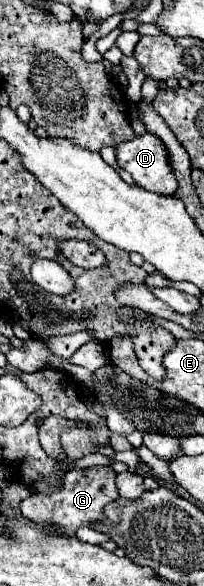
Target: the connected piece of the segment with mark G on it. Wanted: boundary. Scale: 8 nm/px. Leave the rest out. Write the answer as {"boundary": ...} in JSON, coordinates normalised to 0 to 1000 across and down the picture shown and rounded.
{"boundary":[[[431,797],[431,800],[353,800],[314,811],[314,834],[284,841],[206,841],[147,845],[98,858],[98,872],[157,892],[235,892],[255,899],[294,899],[324,913],[373,913],[382,899],[471,903],[480,892],[520,886],[510,865],[569,855],[588,845],[559,828],[569,807],[549,797]]]}

